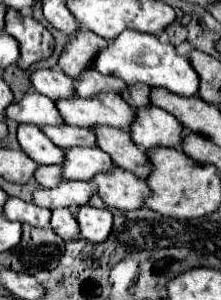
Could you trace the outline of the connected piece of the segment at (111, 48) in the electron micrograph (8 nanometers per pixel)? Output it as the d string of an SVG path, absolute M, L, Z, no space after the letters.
M125 30L105 50L99 52L99 56L93 60L93 66L101 74L115 74L123 82L127 82L127 86L147 84L151 88L165 88L185 98L199 94L199 74L191 68L191 62L179 56L173 44L163 44L157 36L151 34Z

